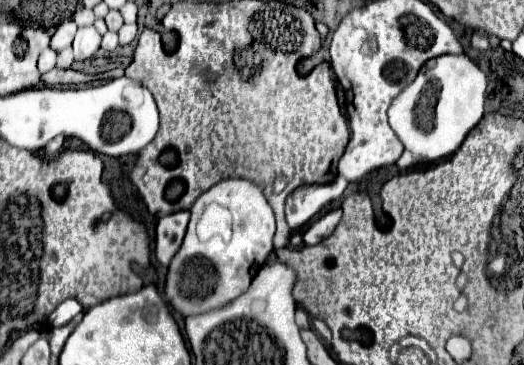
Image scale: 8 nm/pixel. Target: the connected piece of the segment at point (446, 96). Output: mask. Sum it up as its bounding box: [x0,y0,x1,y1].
[389,53,485,169]

